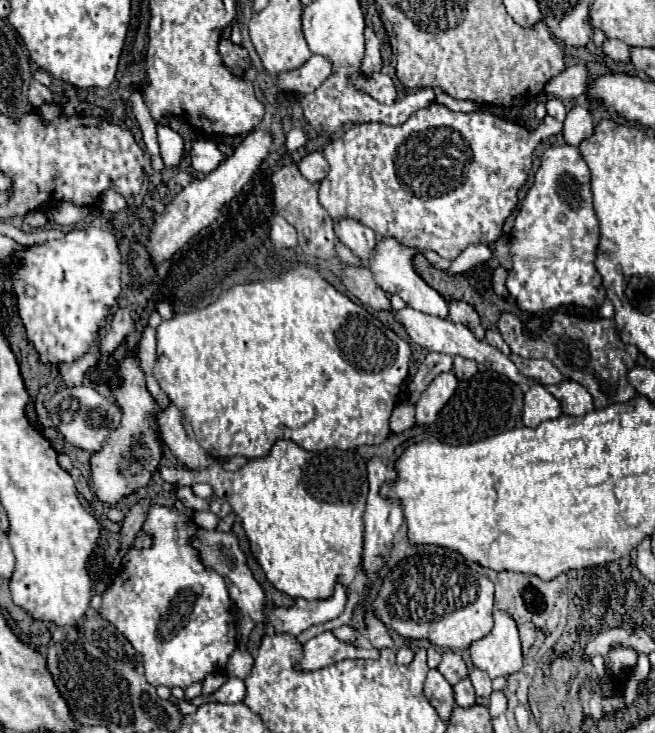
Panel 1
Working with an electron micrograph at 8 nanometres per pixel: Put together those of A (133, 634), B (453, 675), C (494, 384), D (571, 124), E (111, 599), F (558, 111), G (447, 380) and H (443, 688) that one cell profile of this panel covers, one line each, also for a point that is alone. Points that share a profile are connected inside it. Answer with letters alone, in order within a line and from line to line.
A E
B
C
D
F
G
H

